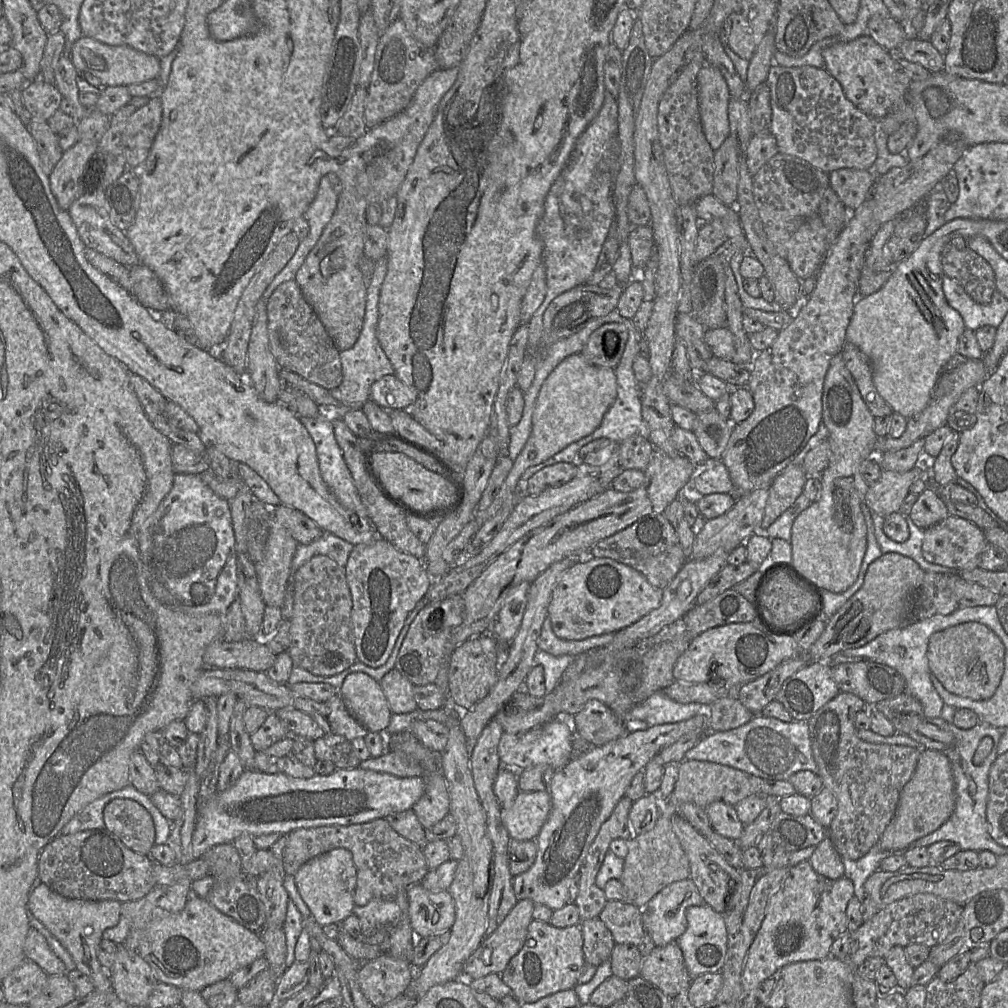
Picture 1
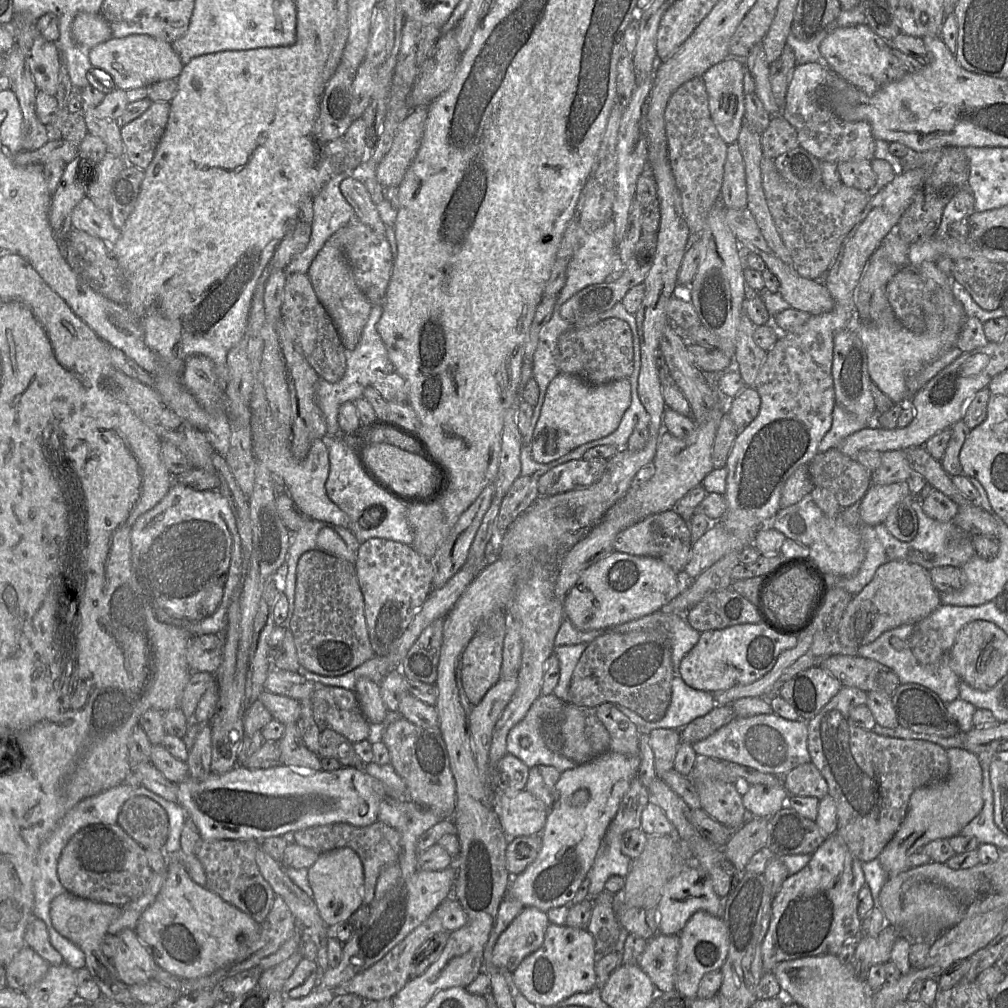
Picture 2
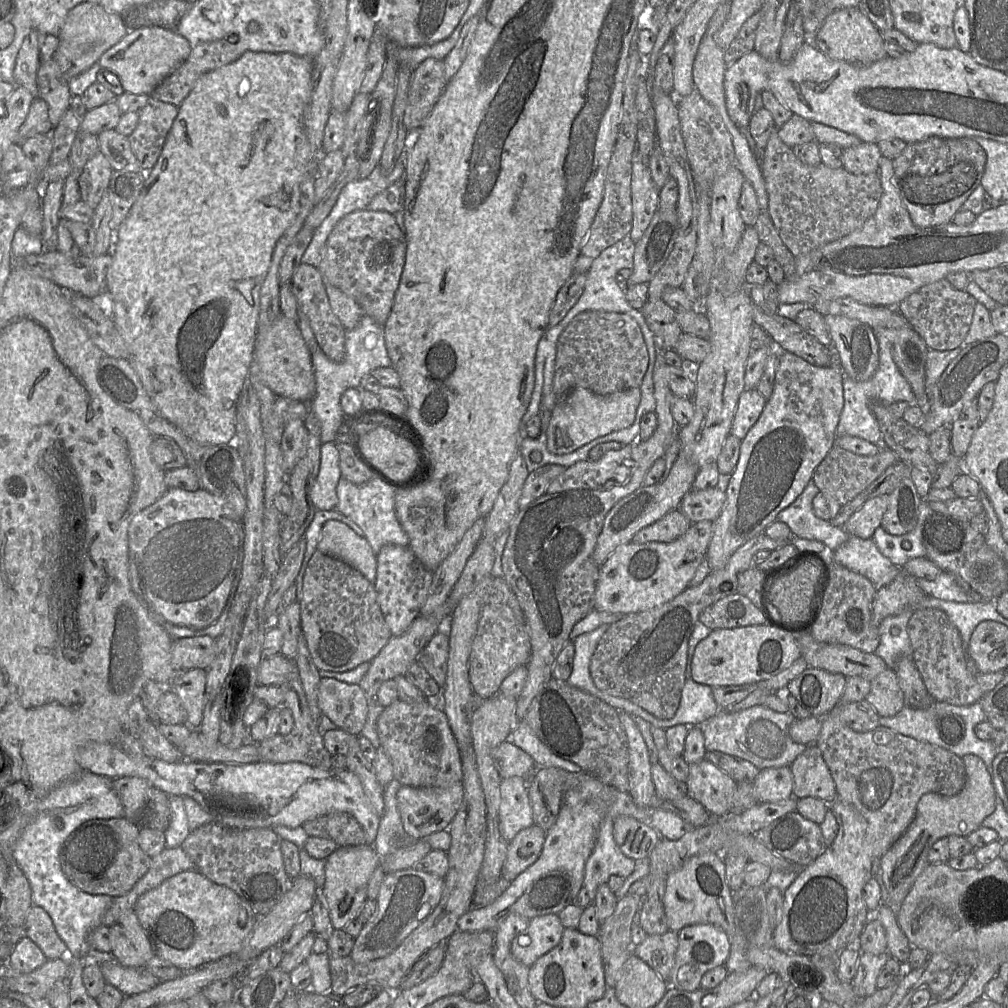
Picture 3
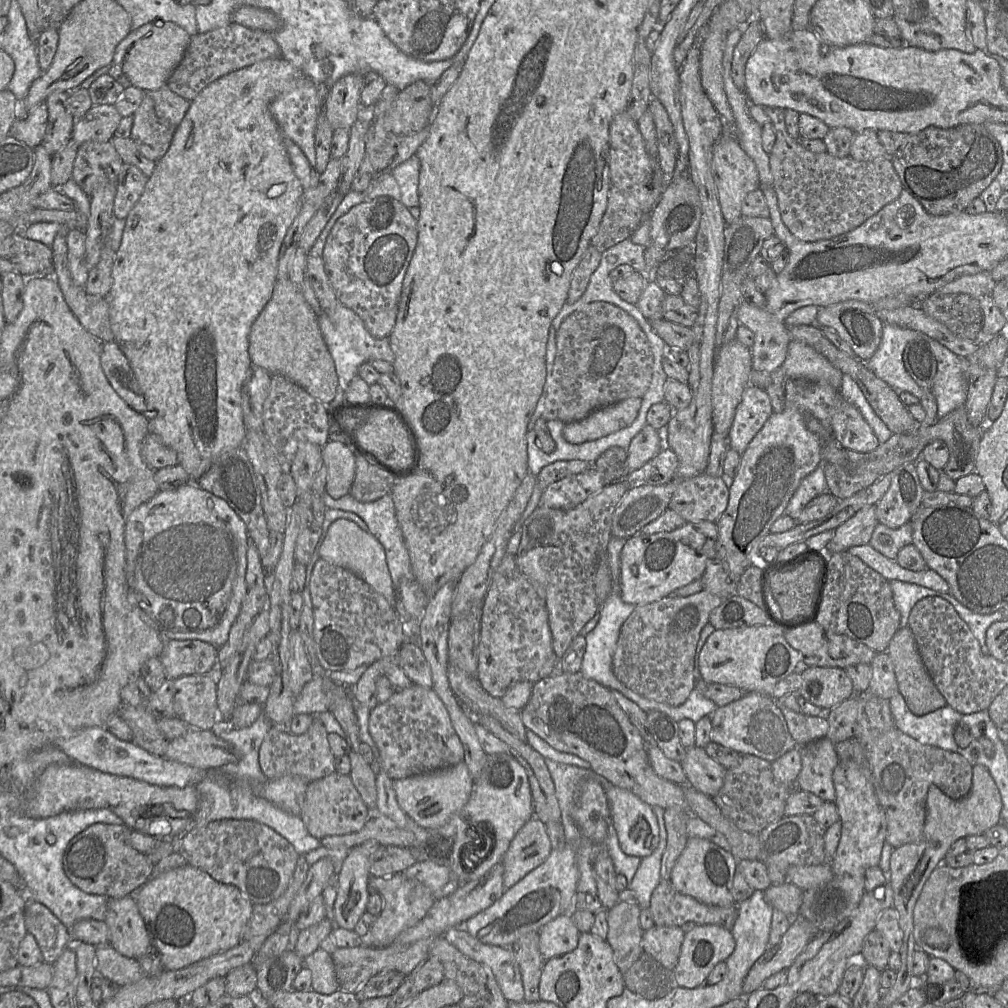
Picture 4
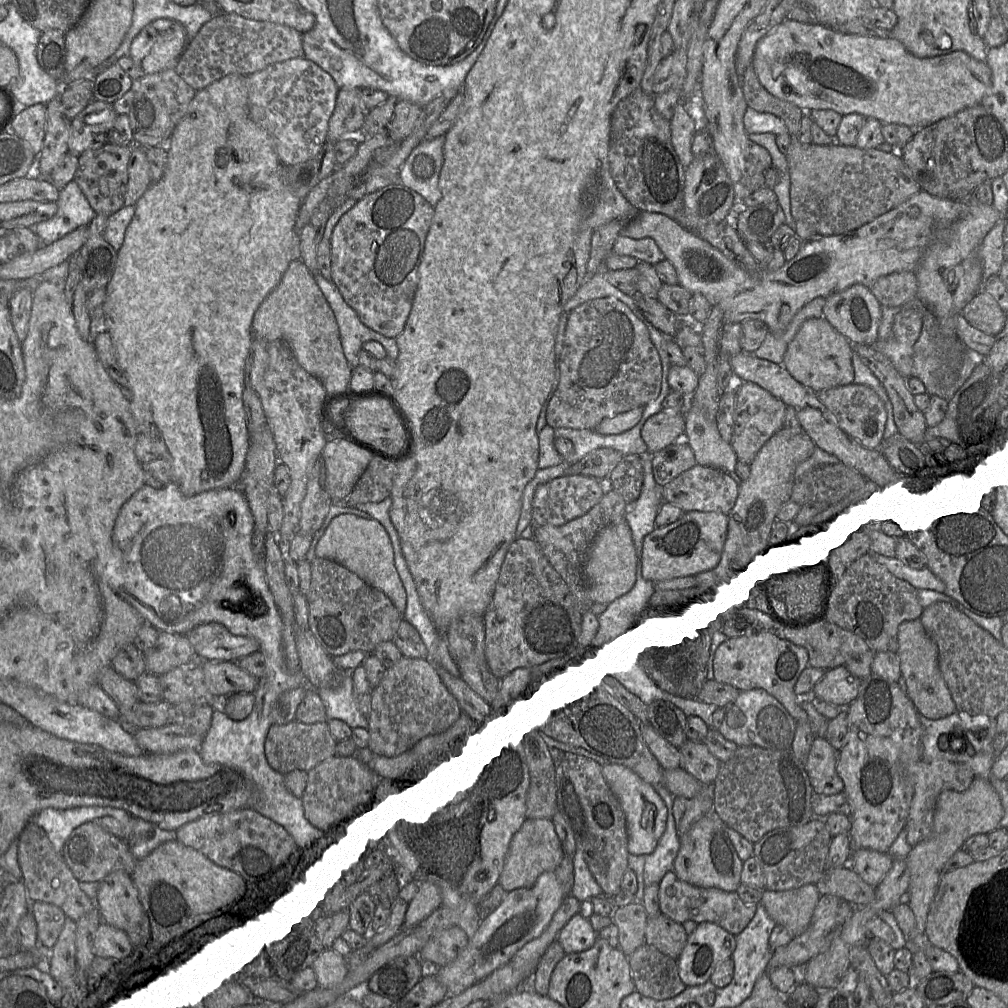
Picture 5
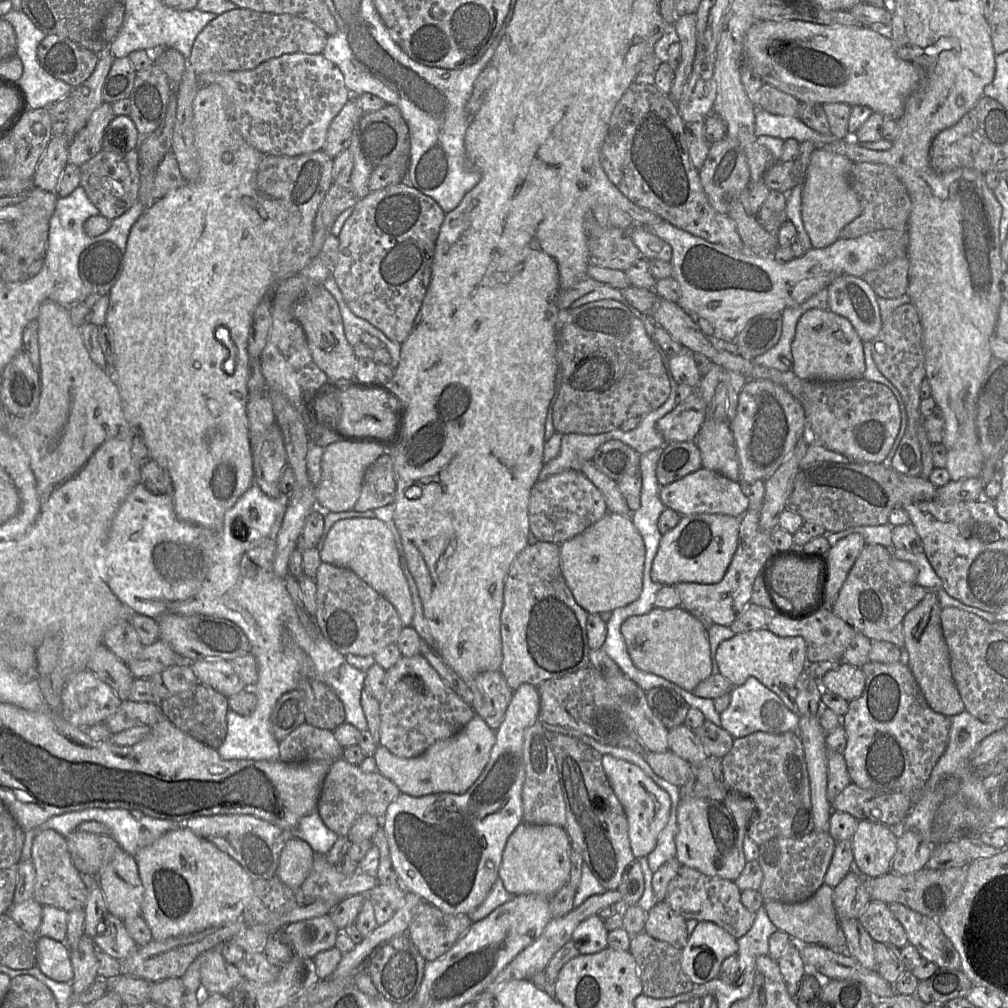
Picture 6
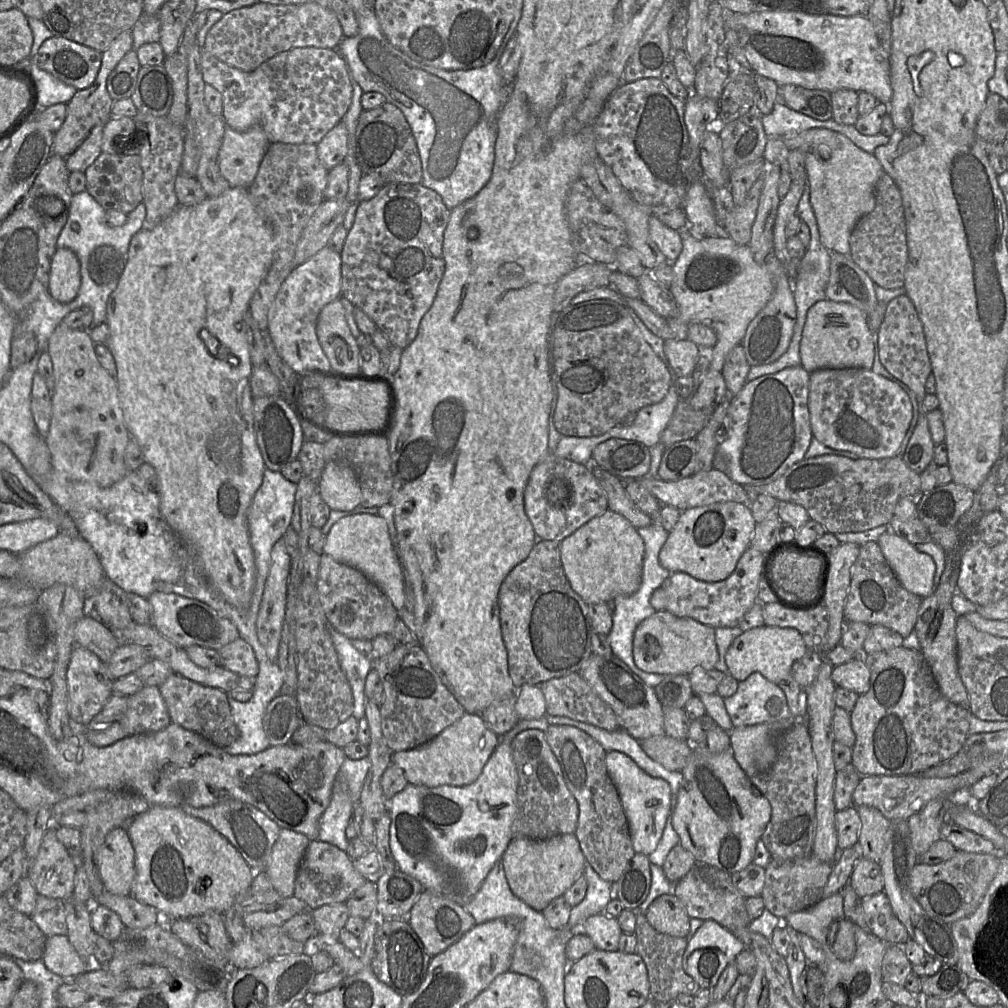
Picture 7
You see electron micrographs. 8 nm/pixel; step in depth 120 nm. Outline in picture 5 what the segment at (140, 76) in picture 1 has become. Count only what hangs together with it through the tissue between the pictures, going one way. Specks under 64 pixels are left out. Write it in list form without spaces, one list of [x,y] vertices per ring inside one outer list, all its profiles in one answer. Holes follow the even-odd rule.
[[[178,22],[162,30],[157,30],[153,28],[152,25],[147,25],[133,40],[129,57],[131,57],[136,64],[140,65],[144,74],[153,74],[166,69],[175,68],[187,44],[188,37],[186,30]]]

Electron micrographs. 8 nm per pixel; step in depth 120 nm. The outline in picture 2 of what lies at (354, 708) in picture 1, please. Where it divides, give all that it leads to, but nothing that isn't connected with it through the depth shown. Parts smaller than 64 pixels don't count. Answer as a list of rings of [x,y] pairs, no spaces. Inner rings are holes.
[[[367,677],[357,680],[354,690],[361,711],[370,724],[378,724],[384,721],[387,715],[387,707],[381,695],[380,685]]]

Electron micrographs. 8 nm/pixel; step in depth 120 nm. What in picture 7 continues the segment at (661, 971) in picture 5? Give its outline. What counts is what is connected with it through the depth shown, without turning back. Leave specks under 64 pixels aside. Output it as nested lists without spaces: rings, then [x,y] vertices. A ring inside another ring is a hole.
[[[645,914],[637,915],[636,953],[642,957],[647,967],[650,986],[650,998],[656,1003],[676,1000],[680,994],[694,996],[699,984],[683,969],[683,955],[688,944],[688,937],[675,937],[656,931],[646,919]]]

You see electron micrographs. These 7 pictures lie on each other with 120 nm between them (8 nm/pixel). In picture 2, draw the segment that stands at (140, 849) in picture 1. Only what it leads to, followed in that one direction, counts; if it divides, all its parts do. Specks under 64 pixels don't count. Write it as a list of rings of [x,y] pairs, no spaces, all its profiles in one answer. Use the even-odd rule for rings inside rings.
[[[138,795],[121,807],[117,822],[144,849],[162,849],[169,829],[165,809],[154,800]]]

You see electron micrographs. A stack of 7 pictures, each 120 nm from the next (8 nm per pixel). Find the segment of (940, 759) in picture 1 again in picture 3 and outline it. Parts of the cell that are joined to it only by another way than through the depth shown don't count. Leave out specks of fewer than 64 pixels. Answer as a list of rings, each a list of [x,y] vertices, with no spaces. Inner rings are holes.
[[[974,754],[962,757],[966,769],[966,783],[964,788],[954,796],[937,793],[926,793],[917,803],[916,814],[903,835],[880,859],[882,878],[887,889],[885,904],[895,915],[912,888],[916,879],[930,865],[928,852],[939,839],[951,835],[968,836],[977,830],[983,820],[989,816],[996,806],[996,791],[992,777],[982,759]]]

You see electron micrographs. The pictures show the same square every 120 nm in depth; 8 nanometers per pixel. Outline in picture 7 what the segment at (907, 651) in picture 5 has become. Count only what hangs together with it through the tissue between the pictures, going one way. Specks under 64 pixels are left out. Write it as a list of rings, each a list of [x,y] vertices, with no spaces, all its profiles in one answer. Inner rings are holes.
[[[961,542],[945,556],[945,568],[939,584],[933,593],[922,599],[914,632],[917,634],[920,651],[930,667],[941,694],[950,702],[969,710],[969,696],[958,673],[956,620],[958,615],[952,609],[952,596],[957,590],[961,566]]]

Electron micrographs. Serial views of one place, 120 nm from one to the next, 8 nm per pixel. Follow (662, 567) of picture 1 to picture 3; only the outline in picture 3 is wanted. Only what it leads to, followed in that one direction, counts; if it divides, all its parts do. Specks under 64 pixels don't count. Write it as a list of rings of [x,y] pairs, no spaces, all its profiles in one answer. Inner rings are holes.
[[[679,509],[673,510],[655,523],[638,531],[631,543],[671,543],[684,535],[691,526],[689,519]]]

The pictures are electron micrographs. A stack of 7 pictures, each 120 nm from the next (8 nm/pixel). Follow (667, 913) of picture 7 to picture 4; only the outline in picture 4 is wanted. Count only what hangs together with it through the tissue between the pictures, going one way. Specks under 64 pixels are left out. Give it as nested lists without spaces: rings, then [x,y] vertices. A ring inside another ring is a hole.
[[[654,925],[643,933],[641,946],[664,968],[673,971],[677,965],[685,933],[681,927],[661,927]]]

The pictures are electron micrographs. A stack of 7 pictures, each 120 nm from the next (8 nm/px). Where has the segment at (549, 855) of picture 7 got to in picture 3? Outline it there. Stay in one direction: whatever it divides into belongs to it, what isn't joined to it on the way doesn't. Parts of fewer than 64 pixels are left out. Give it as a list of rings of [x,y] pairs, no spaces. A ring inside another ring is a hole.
[[[537,824],[521,830],[508,844],[502,877],[510,883],[534,864],[544,846],[546,832]]]

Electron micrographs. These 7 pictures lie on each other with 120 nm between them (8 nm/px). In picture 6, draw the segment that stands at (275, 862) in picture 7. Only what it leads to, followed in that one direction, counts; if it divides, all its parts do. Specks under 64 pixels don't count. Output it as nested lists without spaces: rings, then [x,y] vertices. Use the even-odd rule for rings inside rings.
[[[291,836],[280,854],[276,876],[290,888],[300,888],[312,868],[314,855],[307,842]]]

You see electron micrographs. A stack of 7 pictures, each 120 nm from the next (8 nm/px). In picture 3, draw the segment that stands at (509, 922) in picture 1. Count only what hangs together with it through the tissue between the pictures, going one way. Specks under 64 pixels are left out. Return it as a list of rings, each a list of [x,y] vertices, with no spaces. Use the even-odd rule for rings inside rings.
[[[557,914],[534,917],[513,939],[511,953],[516,960],[530,967],[560,943],[564,929]]]

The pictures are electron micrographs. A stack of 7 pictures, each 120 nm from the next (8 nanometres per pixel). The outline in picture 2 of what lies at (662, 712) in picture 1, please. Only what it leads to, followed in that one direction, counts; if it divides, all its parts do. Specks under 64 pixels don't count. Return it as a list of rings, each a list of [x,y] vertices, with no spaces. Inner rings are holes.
[[[679,675],[673,678],[671,688],[671,701],[665,716],[656,722],[646,721],[633,710],[620,704],[615,705],[638,726],[640,733],[649,733],[657,728],[680,730],[694,719],[709,713],[717,705],[712,693],[689,687]]]

